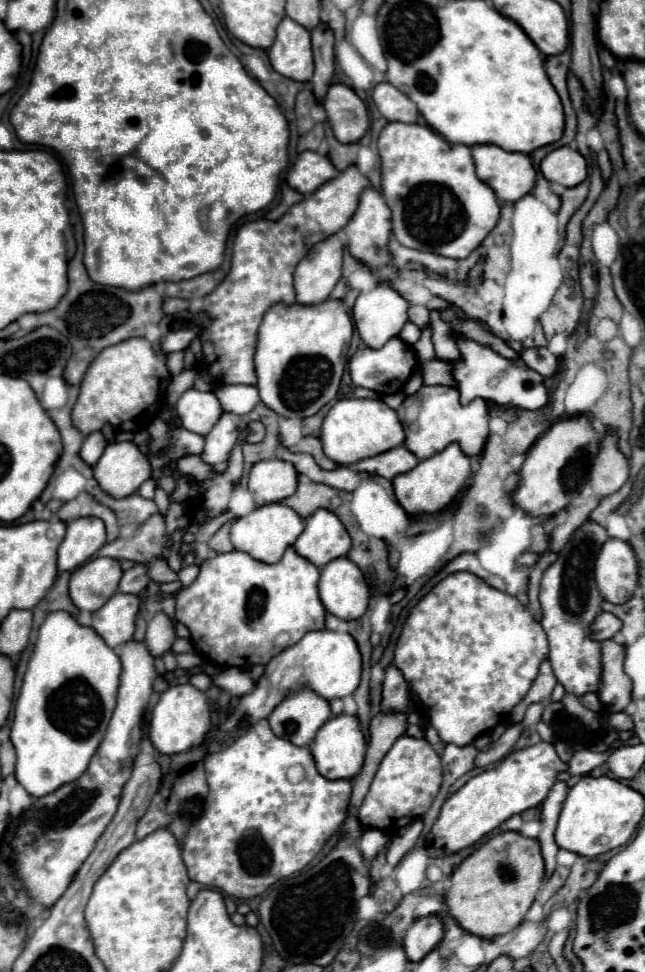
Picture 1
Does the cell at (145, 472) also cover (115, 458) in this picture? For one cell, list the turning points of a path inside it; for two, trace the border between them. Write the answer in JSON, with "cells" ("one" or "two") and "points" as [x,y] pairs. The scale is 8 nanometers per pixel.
{"cells":"one","points":[[131,466]]}

